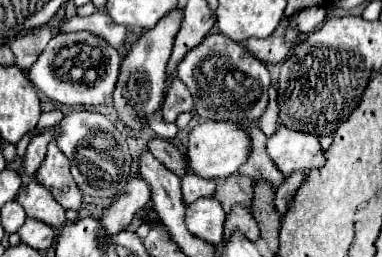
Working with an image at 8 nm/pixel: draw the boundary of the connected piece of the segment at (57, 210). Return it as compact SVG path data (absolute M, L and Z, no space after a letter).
M36 179L30 181L18 193L16 201L24 207L26 215L32 217L32 219L44 221L44 223L58 227L58 229L62 229L62 225L66 223L66 211L62 209L62 205Z

